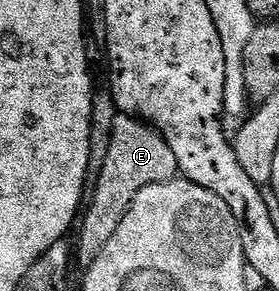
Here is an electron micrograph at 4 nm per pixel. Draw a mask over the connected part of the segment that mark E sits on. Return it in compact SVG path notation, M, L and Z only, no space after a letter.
M118 113L111 132L111 149L107 152L107 160L103 160L103 172L99 172L99 184L95 184L95 192L88 195L79 222L81 239L77 246L75 242L76 261L82 262L85 268L92 265L99 252L107 248L107 240L115 236L115 228L123 224L123 216L127 216L135 196L139 196L143 188L151 188L151 184L174 181L178 174L175 152L167 148L167 140L163 140L161 133L139 118Z

